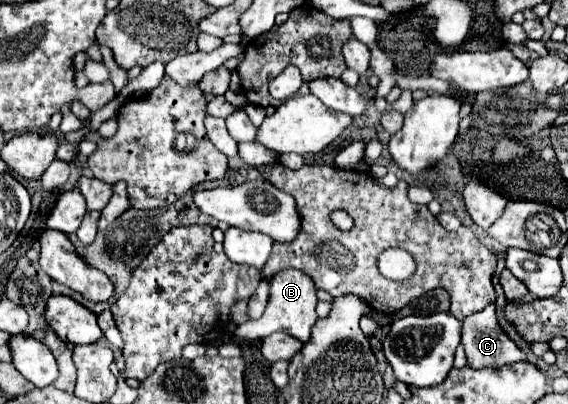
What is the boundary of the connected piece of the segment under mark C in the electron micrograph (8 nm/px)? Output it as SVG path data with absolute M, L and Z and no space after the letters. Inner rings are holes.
M494 303L462 321L462 345L468 367L500 369L508 363L526 361L526 353L498 325Z

